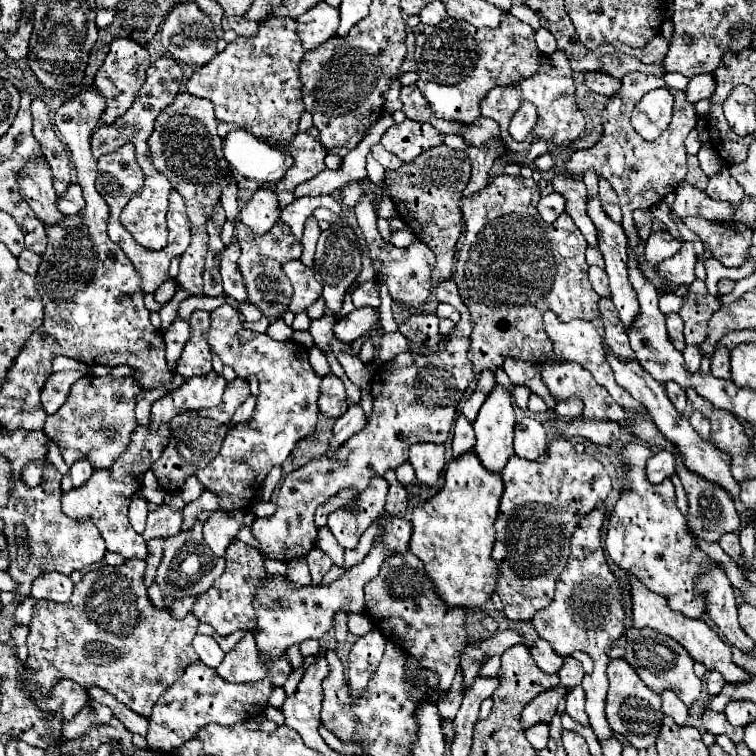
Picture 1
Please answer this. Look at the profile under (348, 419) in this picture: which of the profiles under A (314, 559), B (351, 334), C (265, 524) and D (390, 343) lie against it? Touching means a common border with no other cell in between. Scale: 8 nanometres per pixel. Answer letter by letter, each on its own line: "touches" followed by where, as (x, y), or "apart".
A: apart
B: apart
C: touches (346, 440)
D: apart

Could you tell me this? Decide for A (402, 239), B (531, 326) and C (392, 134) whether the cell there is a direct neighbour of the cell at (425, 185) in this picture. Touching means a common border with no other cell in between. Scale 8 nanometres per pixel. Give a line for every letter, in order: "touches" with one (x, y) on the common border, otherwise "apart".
A: touches (412, 232)
B: touches (462, 215)
C: touches (422, 152)

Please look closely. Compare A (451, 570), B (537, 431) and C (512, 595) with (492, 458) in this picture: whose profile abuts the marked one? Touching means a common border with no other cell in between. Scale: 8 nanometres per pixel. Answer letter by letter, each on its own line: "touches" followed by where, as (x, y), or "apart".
A: touches (483, 464)
B: touches (513, 436)
C: touches (506, 463)

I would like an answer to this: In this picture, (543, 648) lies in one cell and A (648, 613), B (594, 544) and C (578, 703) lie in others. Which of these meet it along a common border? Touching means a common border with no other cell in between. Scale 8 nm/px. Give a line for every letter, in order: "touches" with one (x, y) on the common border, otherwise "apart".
A: apart
B: touches (552, 647)
C: apart

